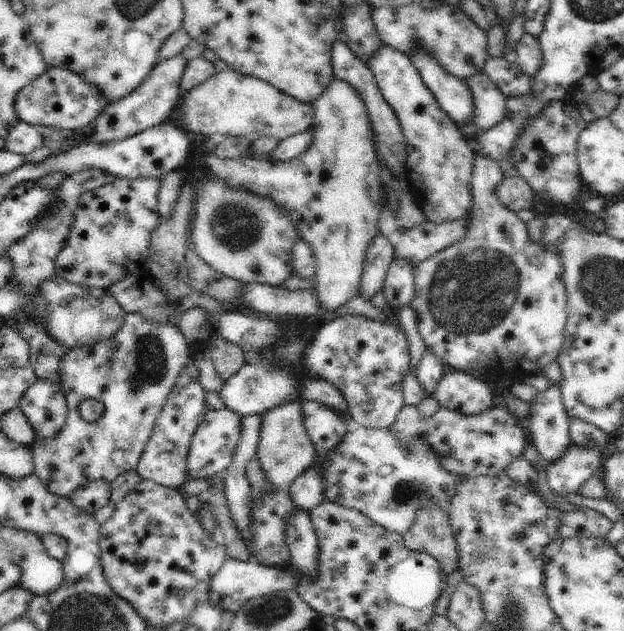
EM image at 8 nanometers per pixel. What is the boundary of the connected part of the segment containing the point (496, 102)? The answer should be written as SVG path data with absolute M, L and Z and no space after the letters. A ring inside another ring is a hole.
M484 72L470 76L466 84L474 98L474 112L472 122L458 128L465 139L474 141L479 132L486 132L504 120L506 99L494 81Z

